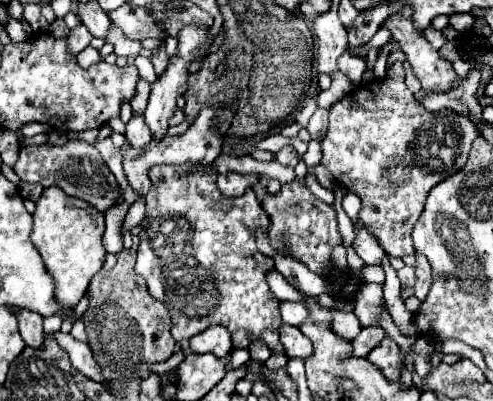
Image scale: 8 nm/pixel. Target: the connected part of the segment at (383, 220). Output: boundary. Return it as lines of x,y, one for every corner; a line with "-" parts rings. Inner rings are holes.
396,62
388,70
386,78
376,78
360,84
330,108
330,126
326,136
322,138
320,164
330,170
330,174
340,186
346,186
348,192
360,196
362,208
358,212
358,218
364,222
368,232
376,236
384,252
390,256
404,256
414,254
410,232
424,210
424,202
430,188
456,174
466,164
470,144
476,136
476,126
466,116
454,110
428,112
420,102
416,102
414,94
404,84
402,62
-
390,176
398,176
398,182
392,184

